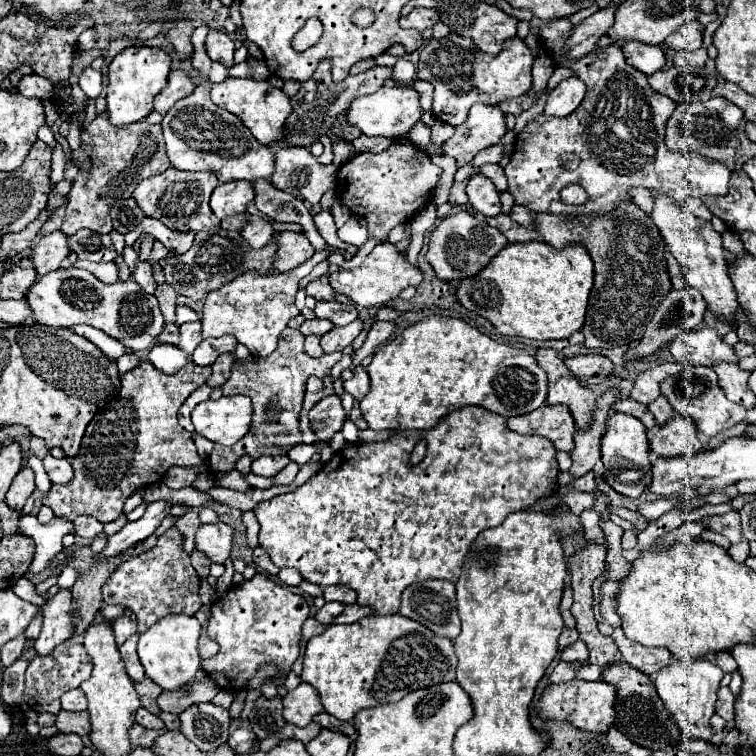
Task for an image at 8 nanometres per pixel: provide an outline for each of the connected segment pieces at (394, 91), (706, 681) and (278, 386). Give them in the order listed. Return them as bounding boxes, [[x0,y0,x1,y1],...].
[[346,85,422,139],[654,659,724,741],[208,327,342,481]]

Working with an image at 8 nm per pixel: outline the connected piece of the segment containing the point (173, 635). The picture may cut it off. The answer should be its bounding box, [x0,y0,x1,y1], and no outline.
[138,615,200,691]

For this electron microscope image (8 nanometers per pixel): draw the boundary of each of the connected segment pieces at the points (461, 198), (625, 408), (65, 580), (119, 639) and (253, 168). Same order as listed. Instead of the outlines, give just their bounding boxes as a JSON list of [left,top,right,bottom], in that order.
[[450,179,468,203],[614,399,654,431],[58,567,78,589],[112,611,136,647],[162,81,274,183]]

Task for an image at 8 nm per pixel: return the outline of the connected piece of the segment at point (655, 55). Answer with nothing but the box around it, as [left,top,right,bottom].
[622,43,666,75]

